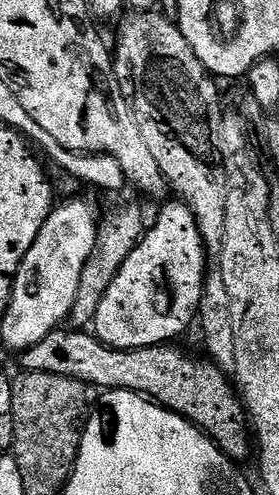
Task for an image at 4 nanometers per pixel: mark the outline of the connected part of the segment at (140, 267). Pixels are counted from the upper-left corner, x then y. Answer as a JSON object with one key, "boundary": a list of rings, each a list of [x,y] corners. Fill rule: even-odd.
{"boundary":[[[180,200],[174,202],[166,201],[165,207],[161,210],[161,215],[157,218],[157,223],[150,225],[146,229],[142,239],[137,243],[137,247],[131,252],[131,256],[127,256],[127,260],[123,260],[123,268],[119,268],[119,276],[115,276],[115,284],[111,284],[111,288],[107,288],[107,296],[103,296],[103,304],[99,304],[99,312],[95,312],[95,320],[92,329],[95,336],[103,344],[107,344],[113,350],[138,350],[139,348],[147,348],[148,346],[164,346],[177,340],[177,337],[188,328],[194,325],[195,319],[198,317],[201,309],[201,296],[205,292],[205,275],[207,273],[207,255],[205,253],[205,241],[201,239],[201,233],[197,230],[197,221],[193,215],[193,209]]]}

